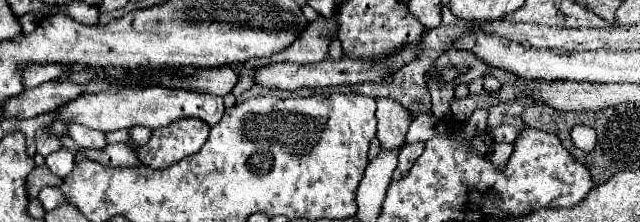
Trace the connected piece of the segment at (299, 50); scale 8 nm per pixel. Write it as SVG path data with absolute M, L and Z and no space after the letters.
M334 17L310 21L306 29L298 35L298 41L290 45L290 49L284 49L282 53L276 53L274 57L266 57L266 59L290 61L290 63L318 63L328 57L330 33L334 31L336 31Z

